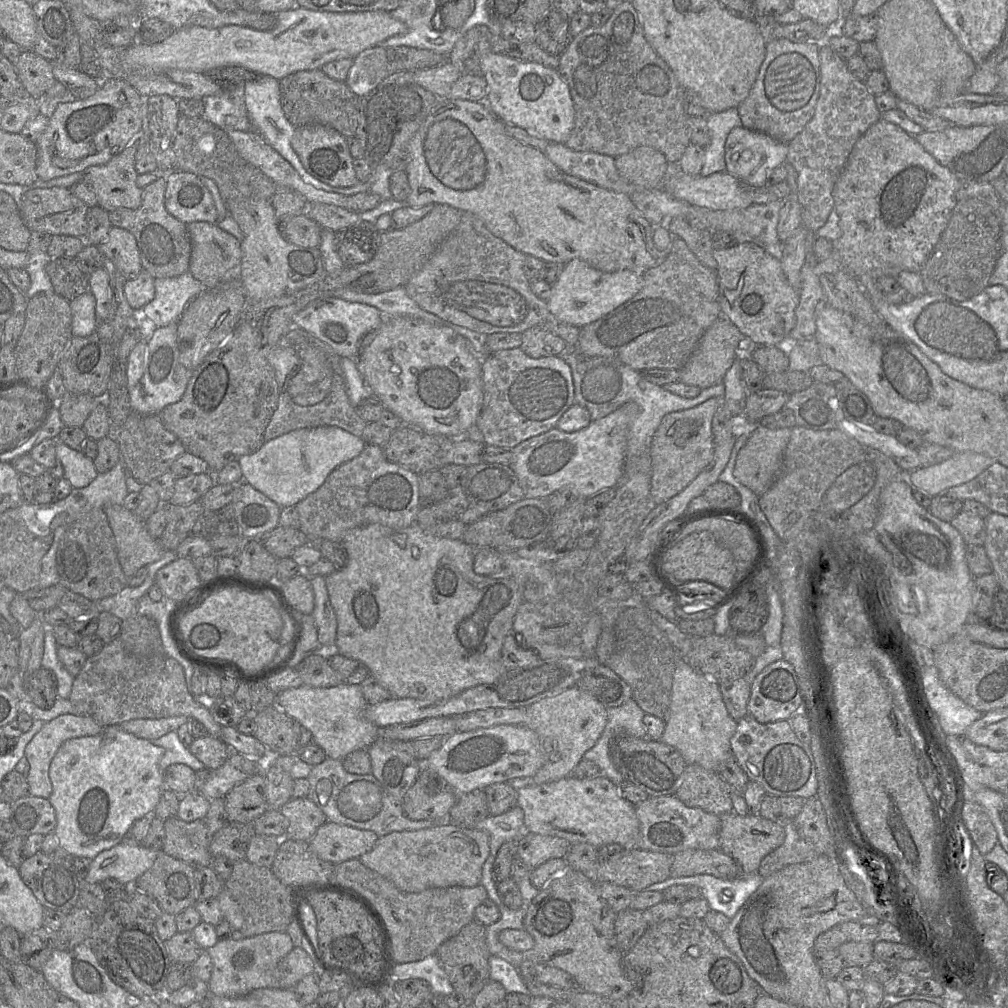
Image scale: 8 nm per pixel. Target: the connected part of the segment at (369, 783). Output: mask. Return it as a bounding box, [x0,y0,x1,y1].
[308,758,441,837]

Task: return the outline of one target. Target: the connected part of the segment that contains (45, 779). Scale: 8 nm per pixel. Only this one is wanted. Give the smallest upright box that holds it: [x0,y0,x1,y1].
[24,714,102,799]

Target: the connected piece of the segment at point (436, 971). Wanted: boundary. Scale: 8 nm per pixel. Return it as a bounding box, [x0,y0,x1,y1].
[393,954,455,997]

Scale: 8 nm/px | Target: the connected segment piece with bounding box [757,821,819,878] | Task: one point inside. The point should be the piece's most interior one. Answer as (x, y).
(794, 850)

